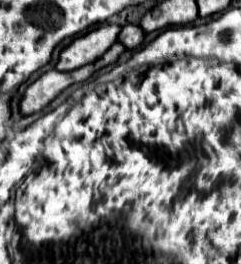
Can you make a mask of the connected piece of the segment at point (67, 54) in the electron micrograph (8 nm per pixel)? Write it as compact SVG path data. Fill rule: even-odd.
M104 24L84 36L78 36L70 46L66 46L60 52L56 70L72 72L80 66L96 62L116 42L118 30L120 30L120 26L116 26L116 24Z

